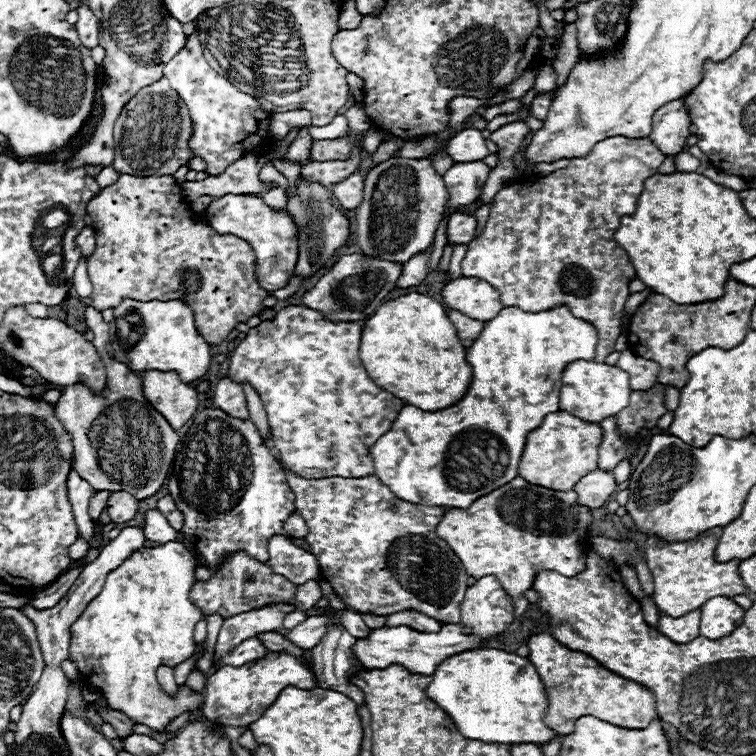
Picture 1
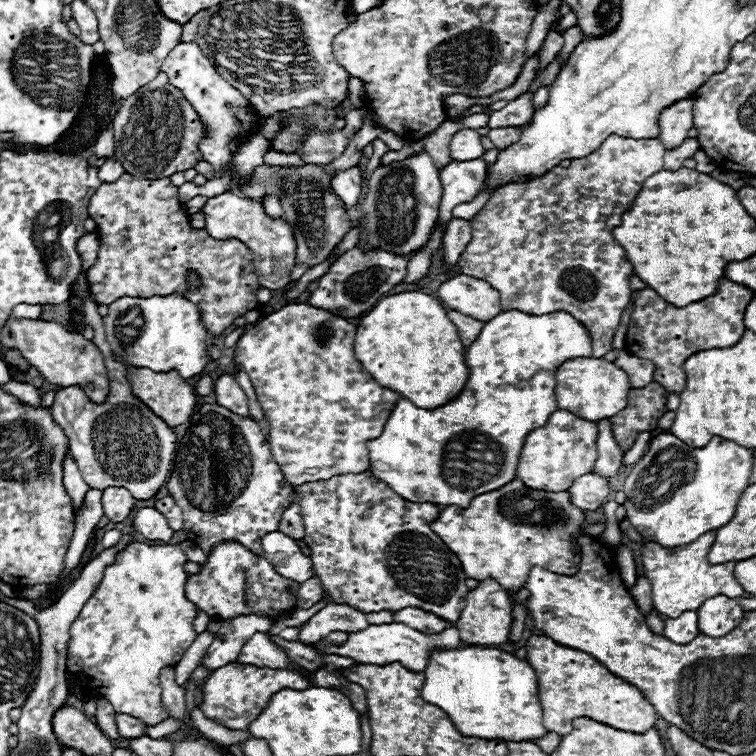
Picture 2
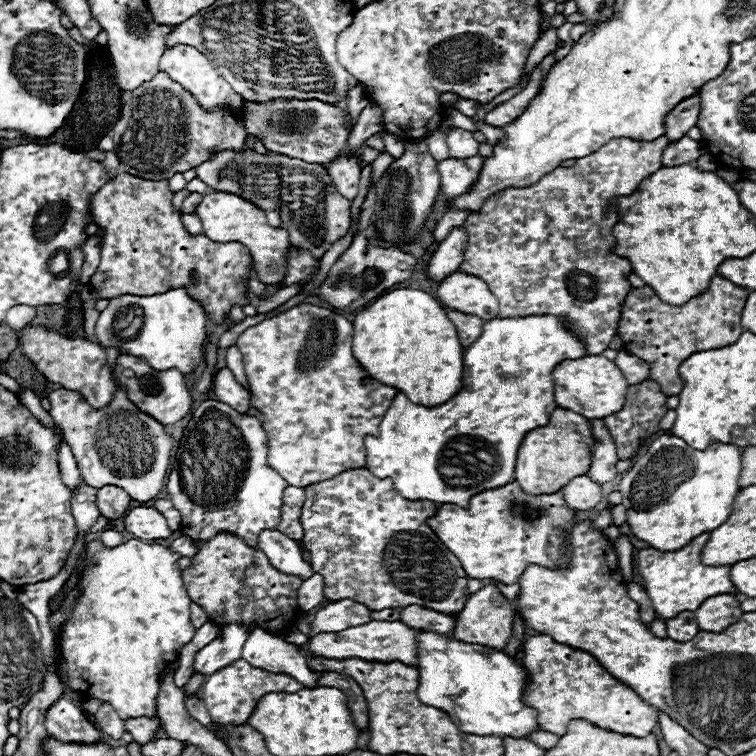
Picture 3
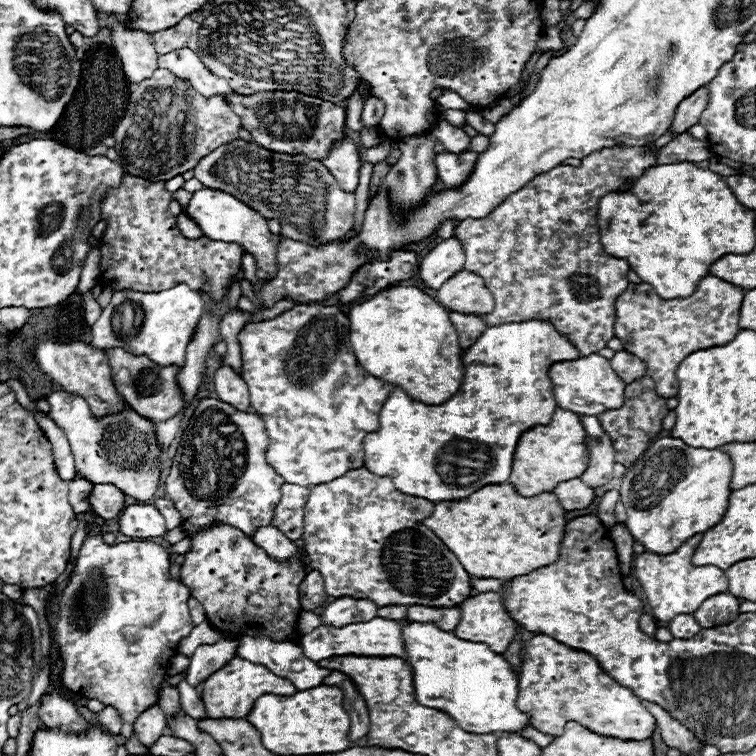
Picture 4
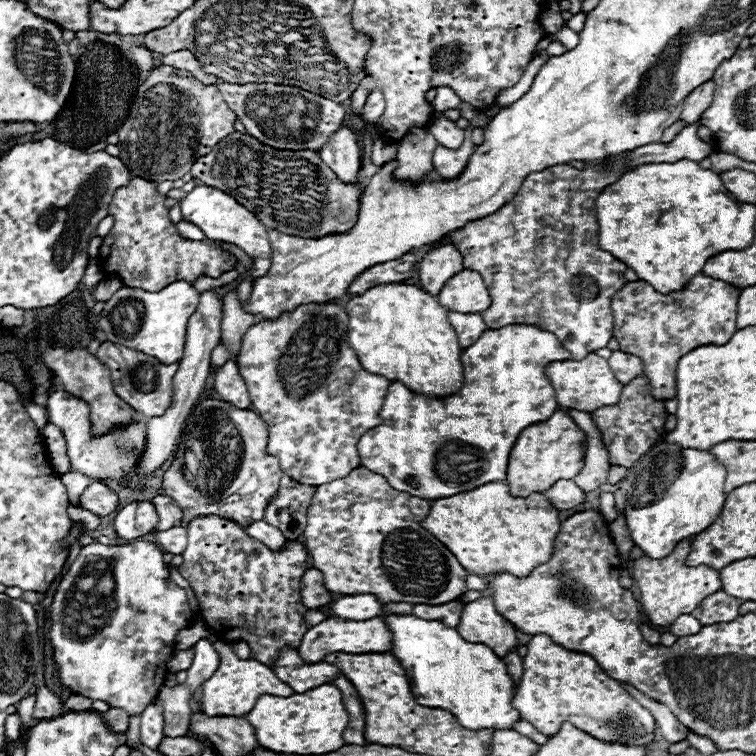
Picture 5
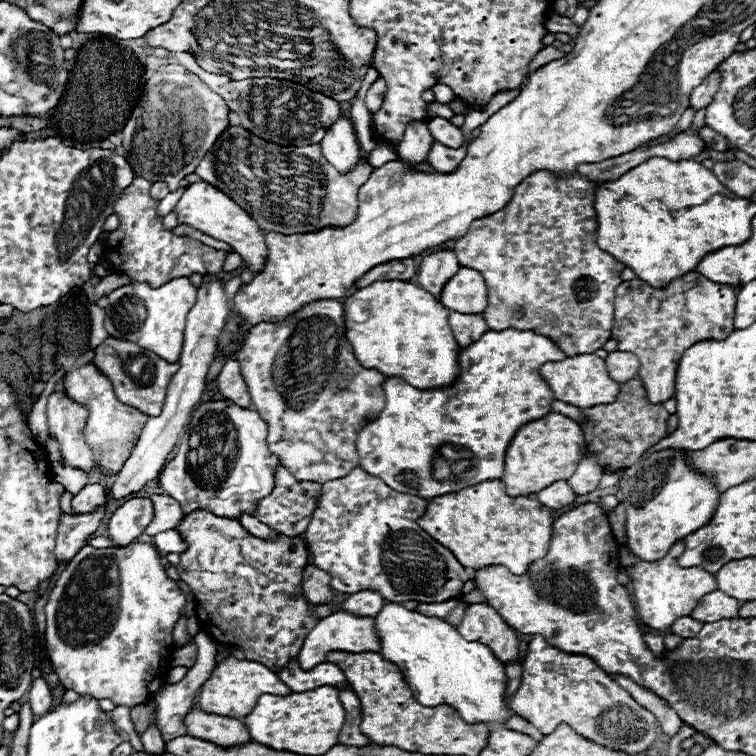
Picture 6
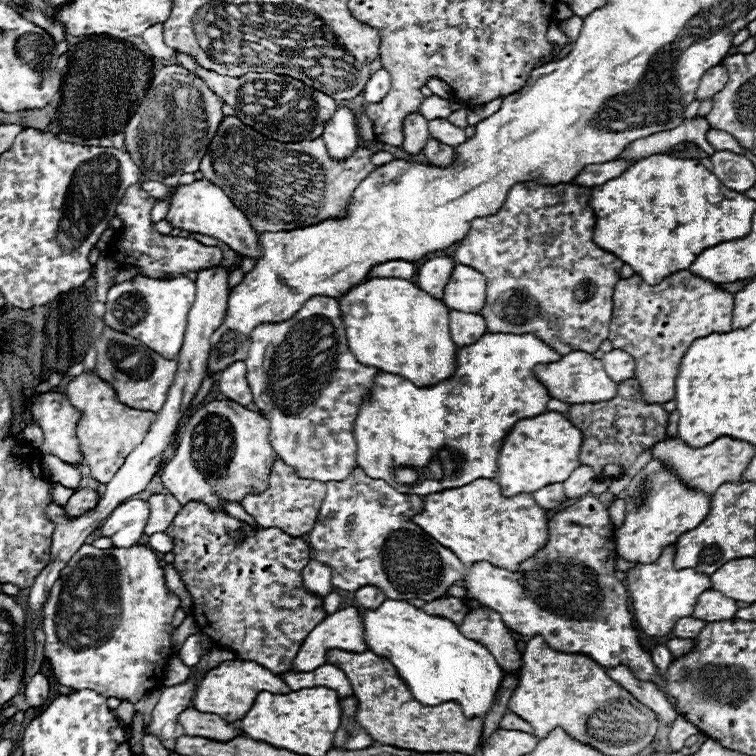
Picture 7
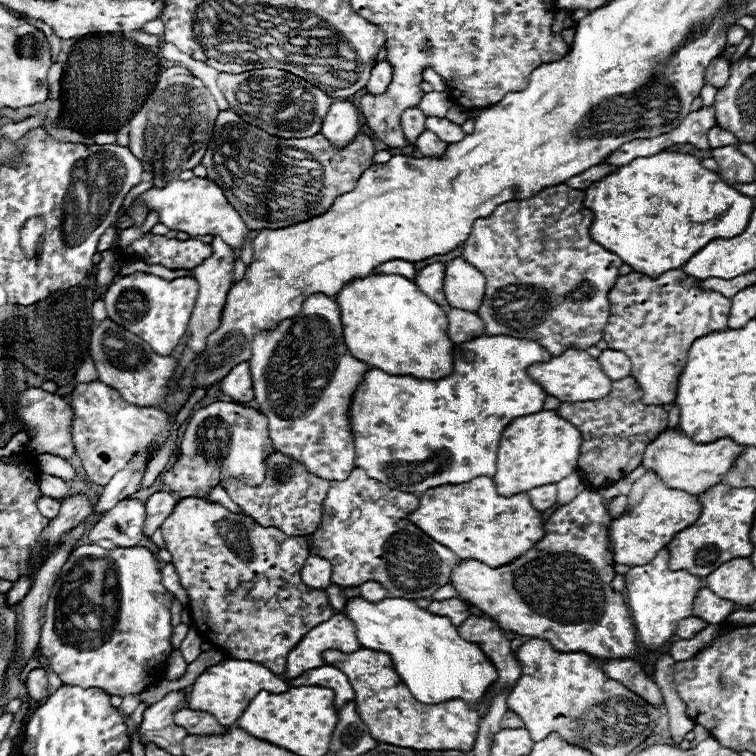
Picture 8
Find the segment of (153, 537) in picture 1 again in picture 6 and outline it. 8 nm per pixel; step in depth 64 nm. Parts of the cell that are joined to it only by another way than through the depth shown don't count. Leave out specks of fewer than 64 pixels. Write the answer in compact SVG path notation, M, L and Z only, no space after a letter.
M132 498L110 516L108 534L116 546L128 546L148 528L152 518L152 502L148 498Z

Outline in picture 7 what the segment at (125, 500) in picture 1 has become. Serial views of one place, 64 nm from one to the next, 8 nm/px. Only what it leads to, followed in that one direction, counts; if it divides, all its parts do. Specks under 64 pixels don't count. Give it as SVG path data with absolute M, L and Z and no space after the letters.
M80 488L80 490L76 490L72 494L72 498L68 500L68 504L64 506L64 512L68 516L82 516L84 512L92 510L98 504L98 500L100 500L100 496L98 496L96 490L92 490L92 488Z

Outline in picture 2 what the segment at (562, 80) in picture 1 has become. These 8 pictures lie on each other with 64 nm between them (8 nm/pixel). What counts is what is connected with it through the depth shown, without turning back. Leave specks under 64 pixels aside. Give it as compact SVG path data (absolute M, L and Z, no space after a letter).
M572 26L572 28L568 28L564 32L563 38L564 46L562 46L562 50L560 50L560 54L562 54L562 66L566 64L566 60L568 60L570 54L574 52L574 48L582 42L582 32L580 32L578 26Z

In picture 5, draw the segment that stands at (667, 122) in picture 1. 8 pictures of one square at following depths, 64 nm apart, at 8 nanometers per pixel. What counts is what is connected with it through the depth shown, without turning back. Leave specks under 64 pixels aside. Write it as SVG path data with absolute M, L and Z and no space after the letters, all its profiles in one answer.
M708 80L708 84L702 84L700 88L696 88L684 100L684 106L682 106L682 112L680 112L680 120L684 120L686 126L698 122L700 116L702 116L702 112L712 104L712 94L714 94L712 80Z

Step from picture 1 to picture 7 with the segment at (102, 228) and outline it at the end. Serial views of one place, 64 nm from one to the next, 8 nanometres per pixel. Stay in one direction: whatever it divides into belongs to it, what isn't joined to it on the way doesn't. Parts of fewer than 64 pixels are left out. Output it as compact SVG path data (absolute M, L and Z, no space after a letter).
M140 180L132 184L132 188L126 190L120 204L116 206L116 216L122 220L122 228L112 240L112 246L108 248L108 252L120 266L134 266L138 268L138 274L156 278L156 280L164 276L180 276L186 272L198 272L204 268L220 266L222 250L218 246L204 246L194 238L178 238L170 234L160 234L156 230L156 224L150 220L150 212L154 204L156 200L150 198L148 192L142 190L142 180Z

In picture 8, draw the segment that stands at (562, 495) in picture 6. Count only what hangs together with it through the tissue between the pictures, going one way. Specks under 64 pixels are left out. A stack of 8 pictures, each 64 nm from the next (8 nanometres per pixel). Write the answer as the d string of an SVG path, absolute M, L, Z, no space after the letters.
M546 484L546 486L540 486L540 488L534 488L528 492L530 500L532 500L532 506L536 510L548 510L556 504L556 496L558 496L558 488L556 484Z

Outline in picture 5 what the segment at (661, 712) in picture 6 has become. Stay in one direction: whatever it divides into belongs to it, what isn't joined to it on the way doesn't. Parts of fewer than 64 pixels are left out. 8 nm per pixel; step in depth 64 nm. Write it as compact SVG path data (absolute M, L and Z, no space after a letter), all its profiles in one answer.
M622 684L622 686L628 688L628 692L632 692L632 696L636 696L636 700L638 700L644 708L648 708L648 710L652 712L652 716L656 718L656 726L658 726L658 730L660 730L660 734L662 734L662 738L664 738L666 742L676 744L676 742L682 742L682 740L688 738L690 730L688 730L682 722L678 722L676 716L672 716L672 712L670 712L664 704L646 698L642 692L638 692L638 690L632 688L630 684Z

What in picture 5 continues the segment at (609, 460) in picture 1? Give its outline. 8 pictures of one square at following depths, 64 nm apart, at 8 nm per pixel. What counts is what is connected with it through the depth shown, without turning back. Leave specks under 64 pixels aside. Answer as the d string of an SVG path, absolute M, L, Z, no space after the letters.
M568 410L568 414L576 420L576 424L588 436L588 446L586 446L586 456L584 456L584 468L580 470L580 474L574 476L574 480L576 480L576 484L580 484L580 488L584 488L584 492L590 492L590 490L596 490L598 486L606 484L608 470L610 470L608 450L604 448L602 434L596 428L596 424L594 424L594 420L592 420L590 414L576 412L576 410Z

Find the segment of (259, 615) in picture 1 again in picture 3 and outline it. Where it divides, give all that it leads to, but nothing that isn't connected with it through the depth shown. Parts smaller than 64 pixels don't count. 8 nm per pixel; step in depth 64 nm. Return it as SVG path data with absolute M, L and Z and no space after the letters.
M228 624L218 630L218 638L196 654L194 672L210 676L212 672L240 660L242 646L254 628L242 624Z

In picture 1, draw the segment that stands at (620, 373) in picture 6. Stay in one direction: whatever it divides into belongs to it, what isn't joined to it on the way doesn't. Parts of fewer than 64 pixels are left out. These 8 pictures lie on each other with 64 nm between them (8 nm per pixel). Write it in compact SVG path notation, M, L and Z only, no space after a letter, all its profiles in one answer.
M630 350L620 352L620 360L616 366L624 368L624 372L630 374L632 390L650 390L658 382L660 364L656 364L654 360L646 360L642 356L636 356Z

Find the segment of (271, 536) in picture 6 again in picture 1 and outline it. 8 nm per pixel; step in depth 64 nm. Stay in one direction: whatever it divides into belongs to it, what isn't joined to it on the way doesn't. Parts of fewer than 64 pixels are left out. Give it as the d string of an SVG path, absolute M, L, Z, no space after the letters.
M272 536L268 544L268 566L294 584L306 584L308 580L322 580L316 556L294 546L284 536Z

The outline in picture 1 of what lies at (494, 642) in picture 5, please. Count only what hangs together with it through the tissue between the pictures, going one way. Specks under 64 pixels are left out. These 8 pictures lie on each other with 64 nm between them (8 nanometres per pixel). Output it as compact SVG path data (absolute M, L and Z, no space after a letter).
M484 576L476 584L468 586L466 596L460 604L462 632L476 632L478 636L496 636L496 632L506 632L514 622L512 598L506 598L506 604L494 606L488 596L500 590L496 576Z

